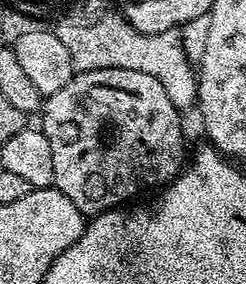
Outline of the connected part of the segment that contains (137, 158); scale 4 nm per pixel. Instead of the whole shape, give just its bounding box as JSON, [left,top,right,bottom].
[42,68,186,218]

